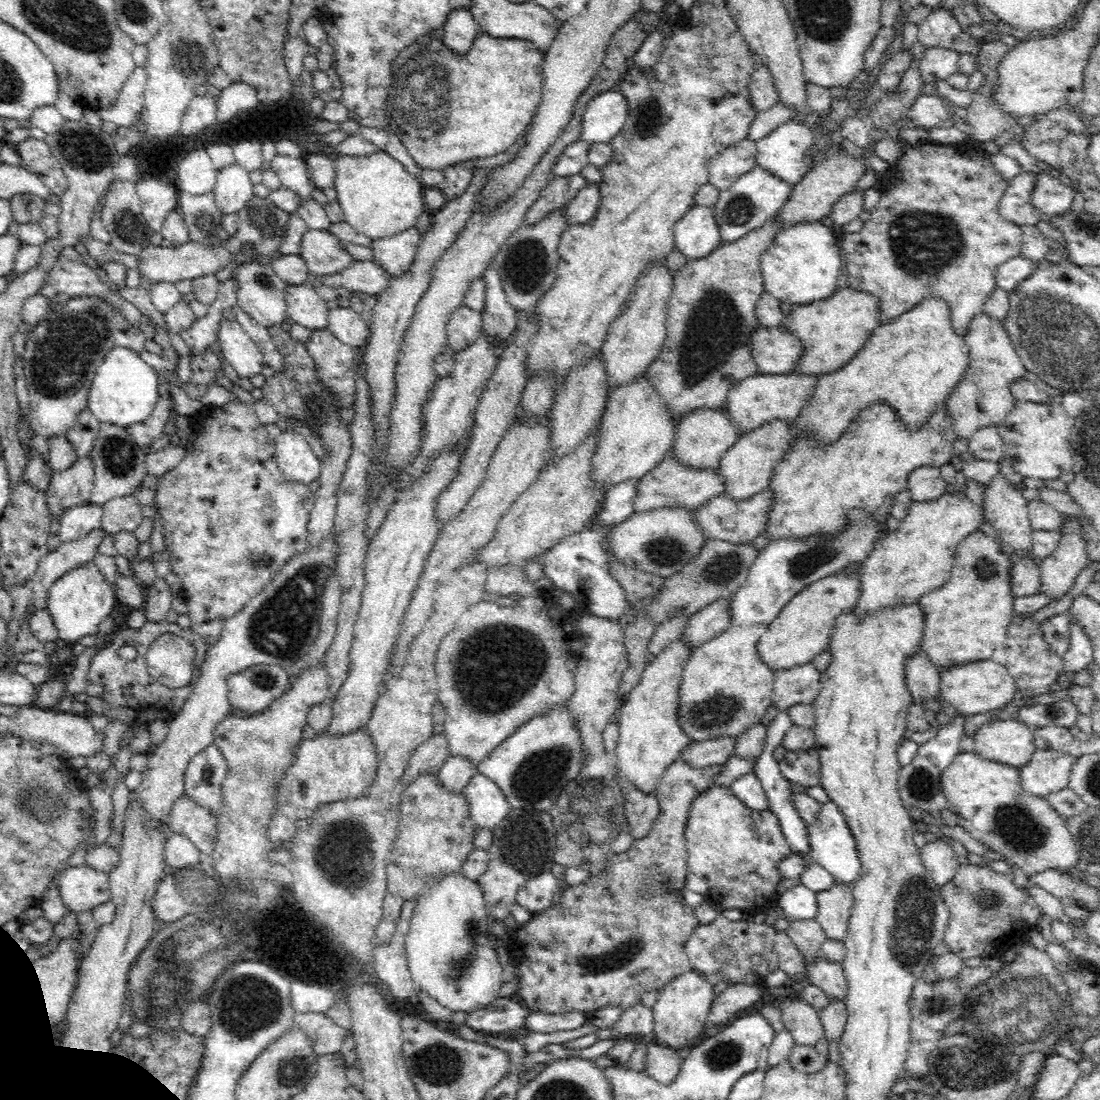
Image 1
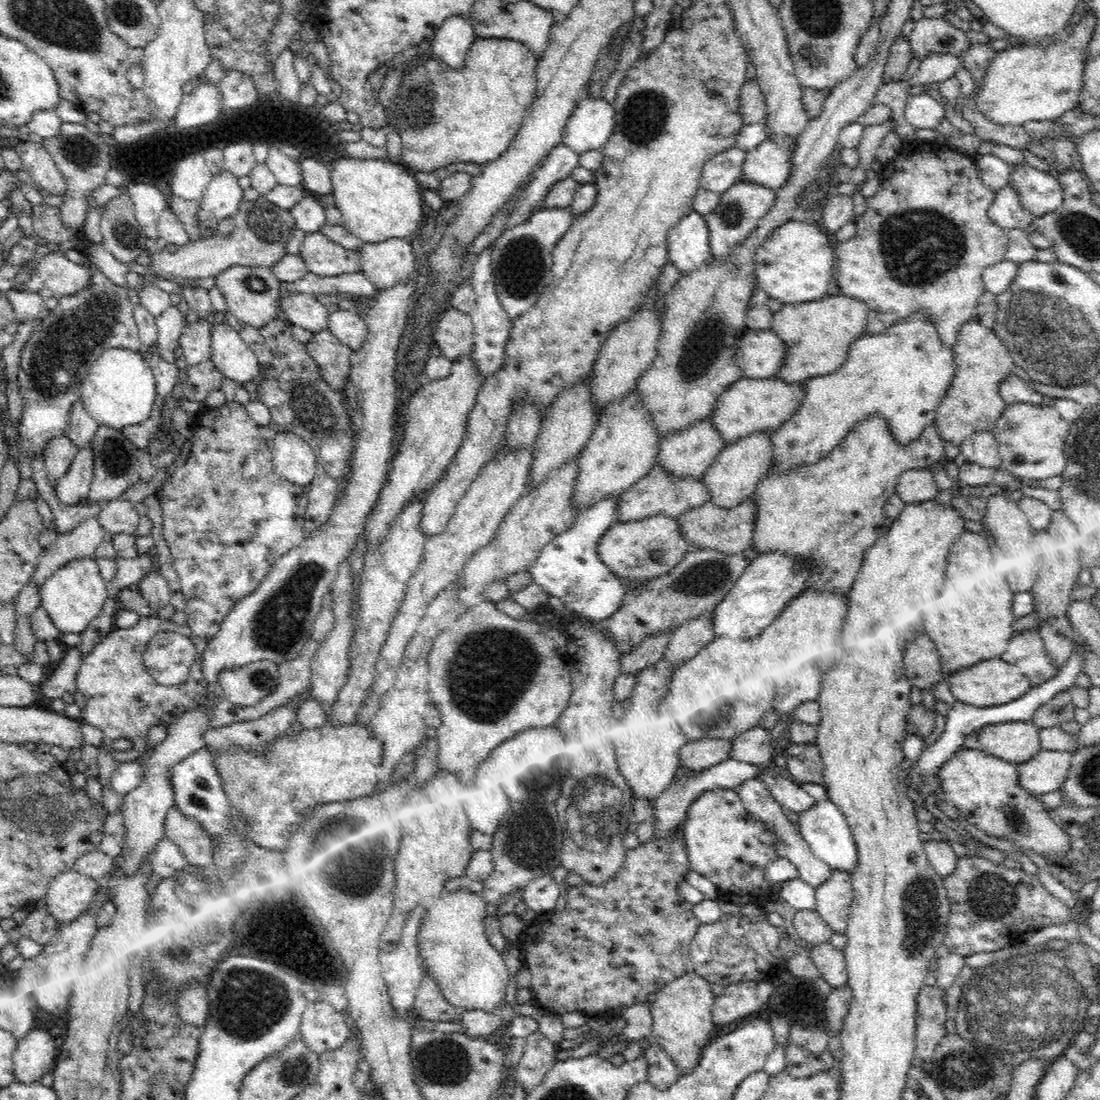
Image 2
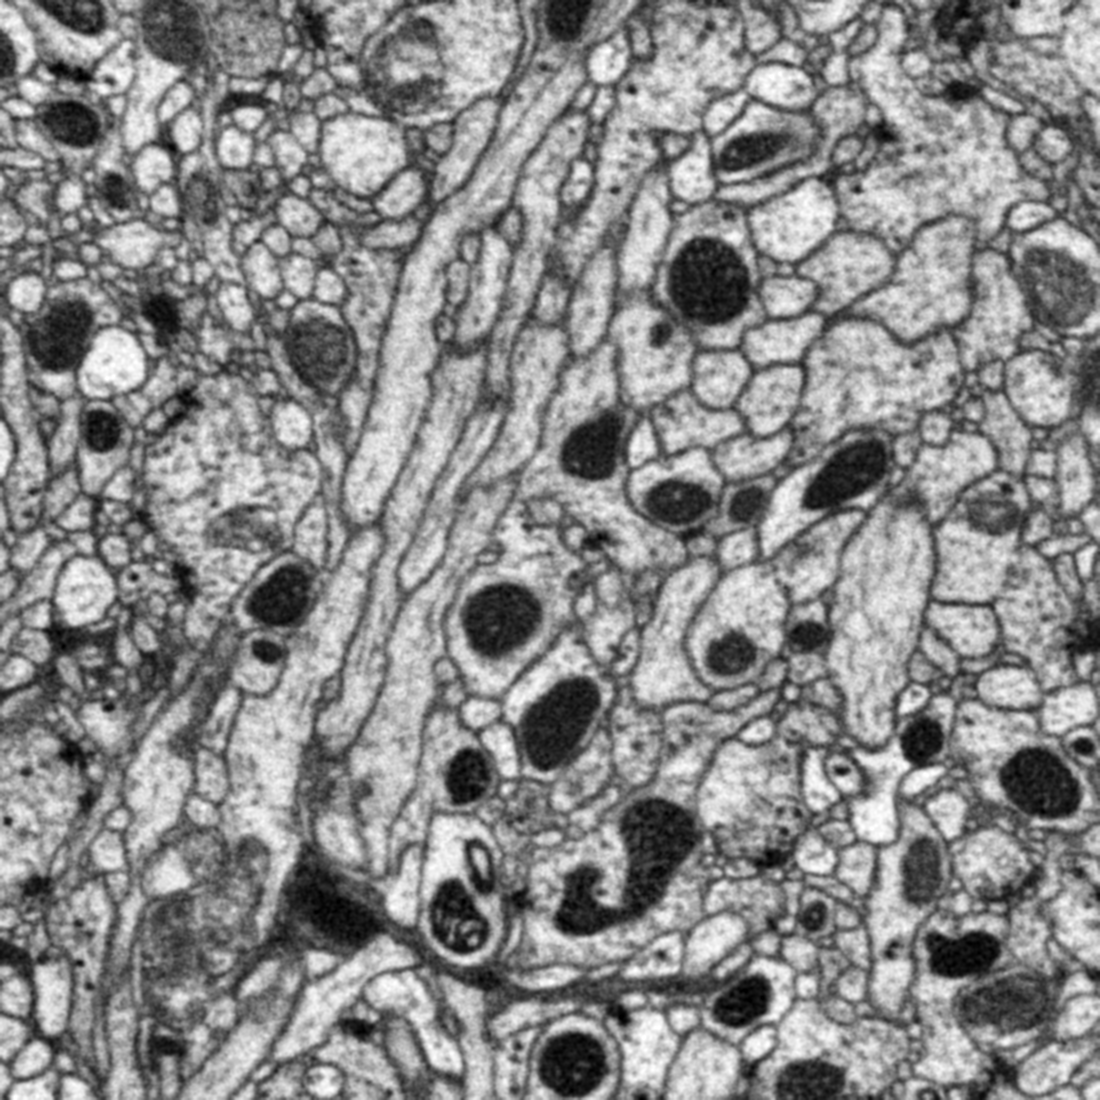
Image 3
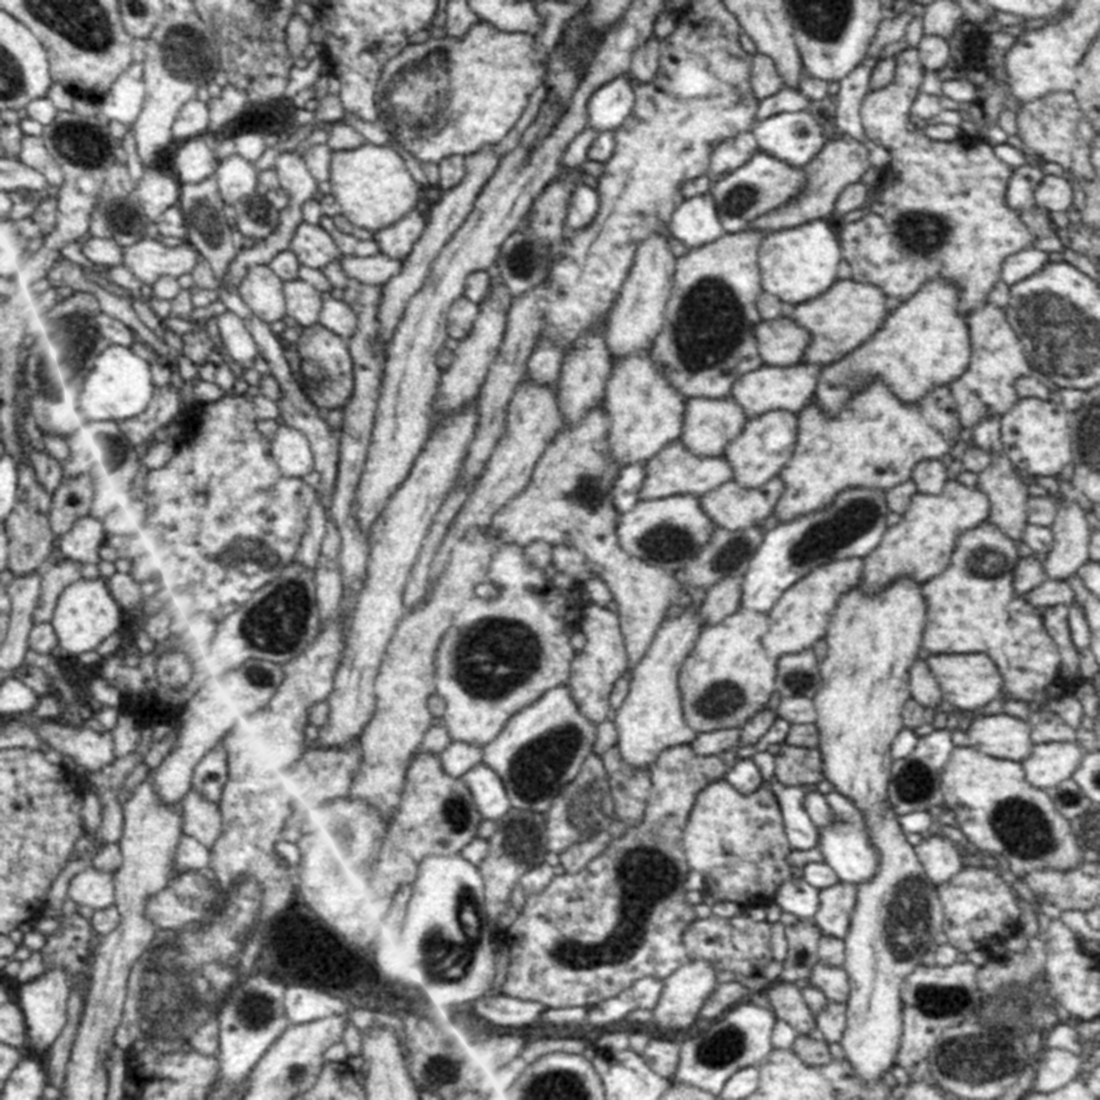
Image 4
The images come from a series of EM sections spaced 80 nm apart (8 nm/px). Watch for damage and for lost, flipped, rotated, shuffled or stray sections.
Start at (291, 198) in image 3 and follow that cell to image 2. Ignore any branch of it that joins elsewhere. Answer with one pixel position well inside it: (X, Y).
(323, 257)

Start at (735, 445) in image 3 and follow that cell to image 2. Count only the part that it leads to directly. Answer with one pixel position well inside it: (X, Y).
(730, 531)

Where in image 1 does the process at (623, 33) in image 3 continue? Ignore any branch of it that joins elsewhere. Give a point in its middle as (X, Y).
(601, 121)

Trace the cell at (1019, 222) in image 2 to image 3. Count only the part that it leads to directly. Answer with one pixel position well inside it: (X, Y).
(1022, 128)

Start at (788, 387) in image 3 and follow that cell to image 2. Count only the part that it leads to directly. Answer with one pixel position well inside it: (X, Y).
(733, 476)

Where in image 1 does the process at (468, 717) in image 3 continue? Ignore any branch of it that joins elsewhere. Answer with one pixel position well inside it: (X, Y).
(454, 775)

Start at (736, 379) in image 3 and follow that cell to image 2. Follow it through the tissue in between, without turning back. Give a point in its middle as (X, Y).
(686, 454)

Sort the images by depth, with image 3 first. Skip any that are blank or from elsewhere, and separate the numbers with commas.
3, 4, 1, 2

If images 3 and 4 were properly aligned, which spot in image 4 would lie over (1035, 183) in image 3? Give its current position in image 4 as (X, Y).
(1042, 233)

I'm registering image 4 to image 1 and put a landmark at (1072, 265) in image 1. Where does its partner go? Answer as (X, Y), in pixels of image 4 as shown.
(1069, 259)

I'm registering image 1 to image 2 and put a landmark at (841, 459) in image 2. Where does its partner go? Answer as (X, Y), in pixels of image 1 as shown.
(846, 457)

